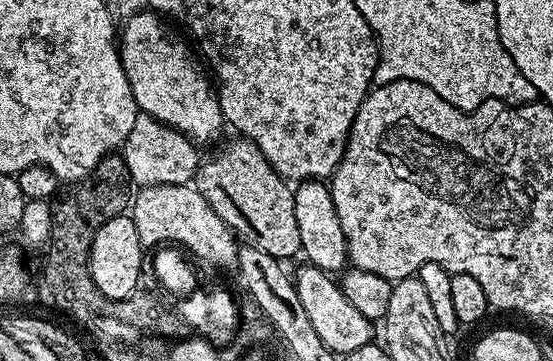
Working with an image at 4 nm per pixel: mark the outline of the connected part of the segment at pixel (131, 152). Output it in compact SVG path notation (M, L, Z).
M140 113L121 146L127 173L138 188L159 184L190 184L196 178L201 164L198 151L198 146L181 131Z

